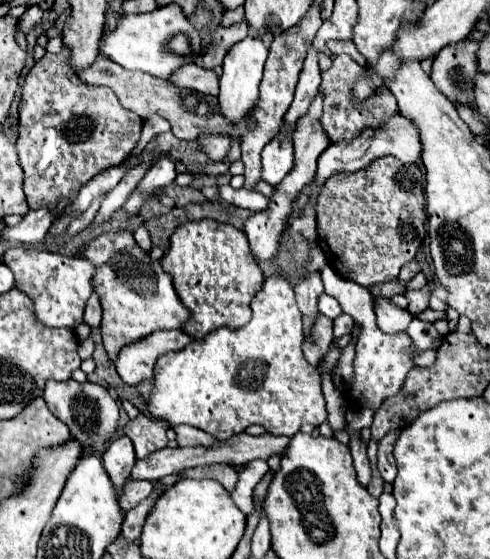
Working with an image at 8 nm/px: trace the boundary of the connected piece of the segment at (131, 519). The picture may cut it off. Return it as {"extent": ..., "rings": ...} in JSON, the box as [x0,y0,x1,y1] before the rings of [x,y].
{"extent":[122,488,158,542],"rings":[[[154,488],[154,492],[144,502],[140,502],[140,506],[134,506],[132,510],[126,512],[126,518],[124,518],[124,524],[122,524],[122,536],[124,538],[128,538],[132,542],[140,538],[142,526],[144,526],[144,522],[148,518],[148,512],[152,510],[156,498],[158,498],[158,488]]]}

